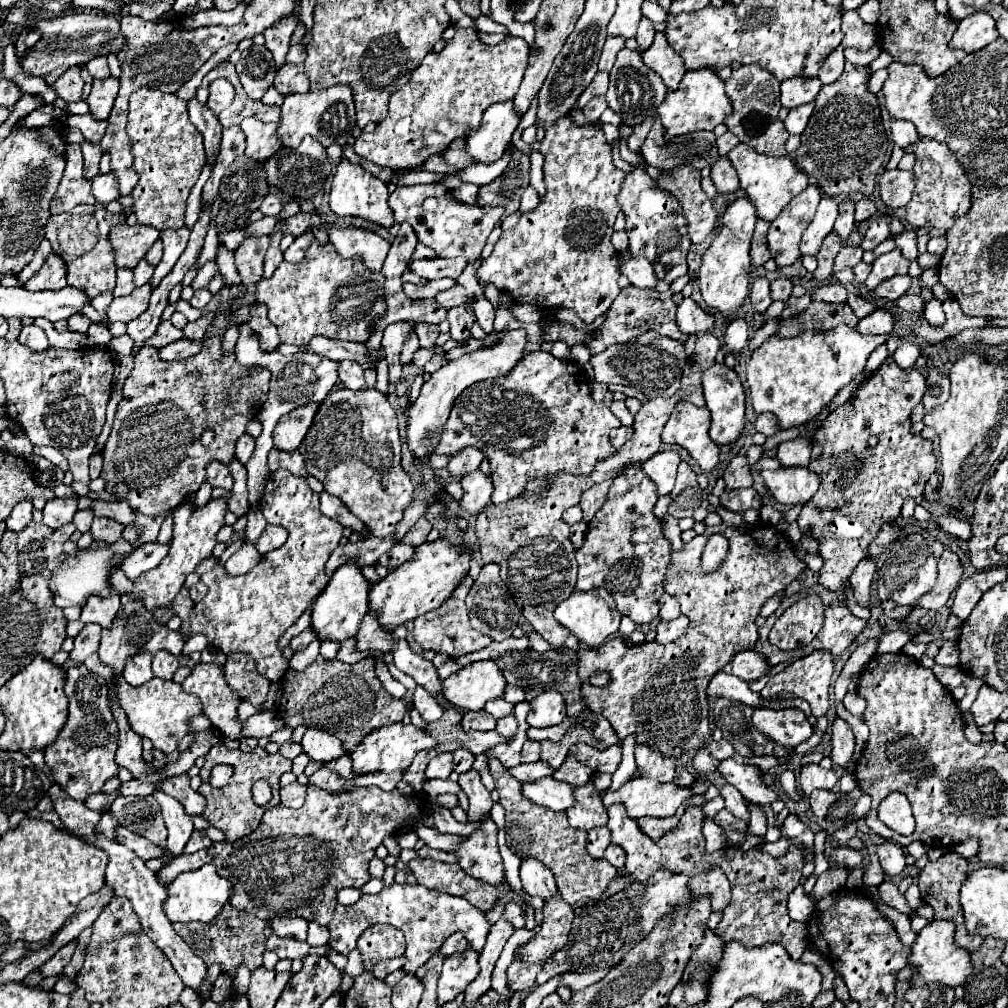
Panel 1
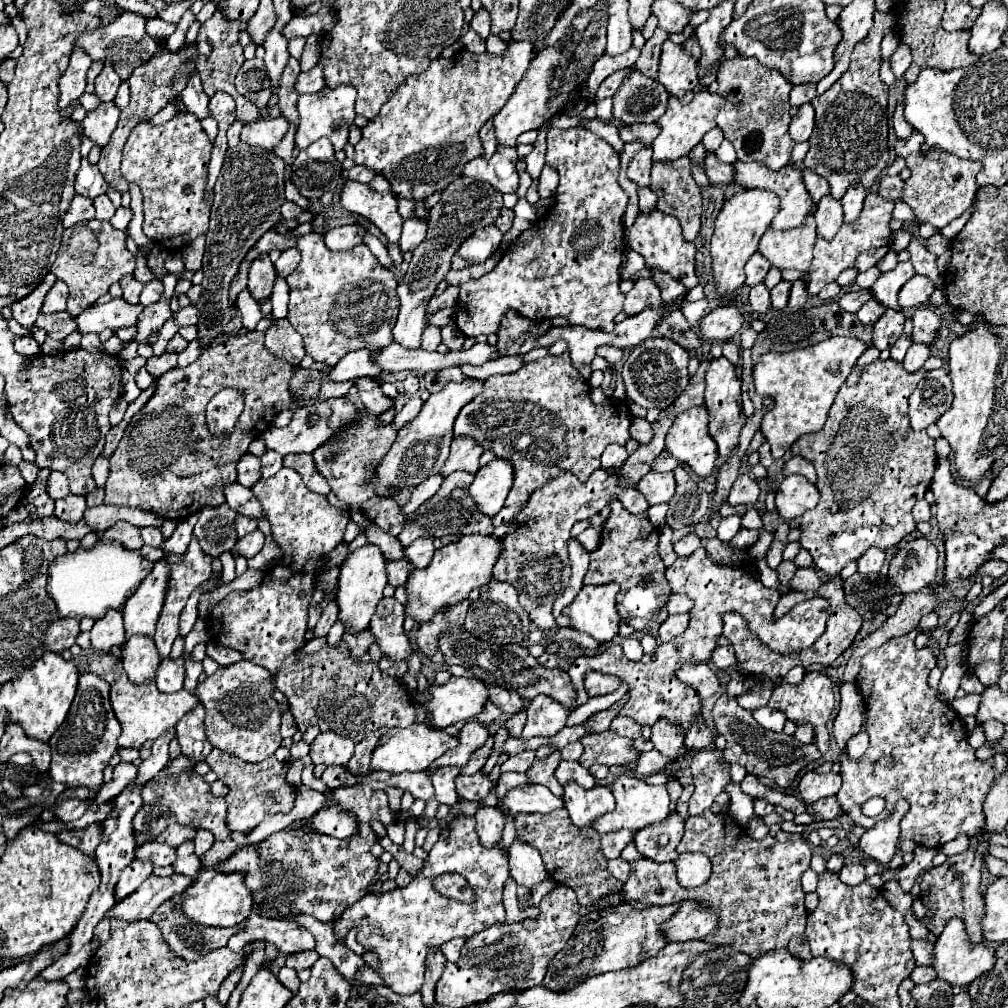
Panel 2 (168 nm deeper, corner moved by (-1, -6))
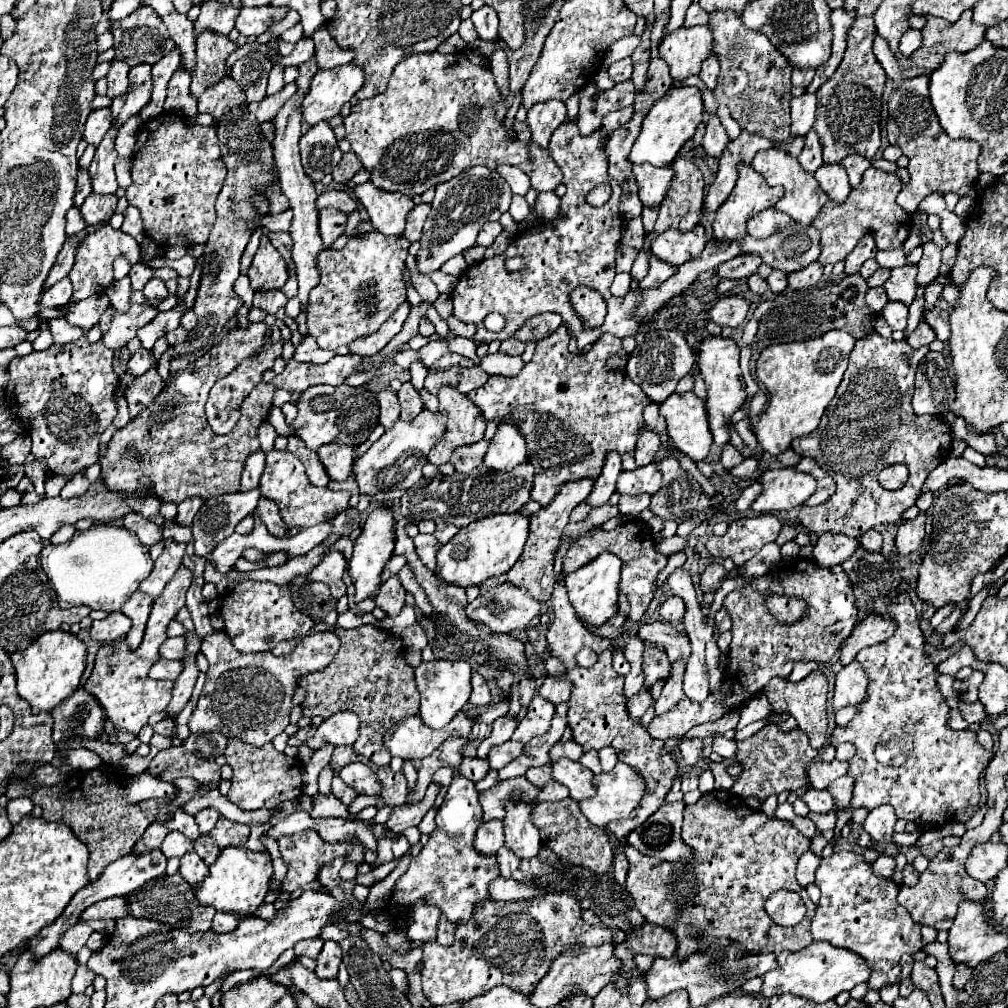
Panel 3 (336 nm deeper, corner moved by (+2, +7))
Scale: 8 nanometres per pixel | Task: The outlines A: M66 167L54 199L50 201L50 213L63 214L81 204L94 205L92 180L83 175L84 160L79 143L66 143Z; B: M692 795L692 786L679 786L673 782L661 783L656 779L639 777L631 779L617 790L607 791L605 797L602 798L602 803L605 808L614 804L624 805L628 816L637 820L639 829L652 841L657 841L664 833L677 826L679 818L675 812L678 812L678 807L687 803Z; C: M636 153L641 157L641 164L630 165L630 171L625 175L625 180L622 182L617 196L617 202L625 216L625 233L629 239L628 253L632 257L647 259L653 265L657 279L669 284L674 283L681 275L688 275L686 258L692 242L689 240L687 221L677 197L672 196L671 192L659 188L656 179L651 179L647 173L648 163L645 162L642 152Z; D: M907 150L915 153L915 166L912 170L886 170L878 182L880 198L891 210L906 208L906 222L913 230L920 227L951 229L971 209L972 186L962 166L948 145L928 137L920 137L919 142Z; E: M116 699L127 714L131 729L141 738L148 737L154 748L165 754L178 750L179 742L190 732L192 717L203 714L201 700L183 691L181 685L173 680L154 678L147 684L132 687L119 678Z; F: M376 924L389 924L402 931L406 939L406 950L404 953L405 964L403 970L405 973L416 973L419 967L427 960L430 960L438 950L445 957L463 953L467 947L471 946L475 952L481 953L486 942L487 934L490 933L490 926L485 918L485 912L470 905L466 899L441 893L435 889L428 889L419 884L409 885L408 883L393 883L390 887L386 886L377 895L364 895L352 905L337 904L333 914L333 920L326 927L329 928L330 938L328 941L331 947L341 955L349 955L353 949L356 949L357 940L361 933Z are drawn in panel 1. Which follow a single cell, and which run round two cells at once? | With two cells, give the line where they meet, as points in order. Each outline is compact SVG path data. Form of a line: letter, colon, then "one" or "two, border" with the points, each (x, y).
A: one
B: two, border (675, 815), (643, 816), (637, 820)
C: one
D: two, border (912, 170), (914, 187), (905, 205), (906, 207)
E: one
F: two, border (470, 945), (459, 931), (455, 931), (442, 943), (440, 949)

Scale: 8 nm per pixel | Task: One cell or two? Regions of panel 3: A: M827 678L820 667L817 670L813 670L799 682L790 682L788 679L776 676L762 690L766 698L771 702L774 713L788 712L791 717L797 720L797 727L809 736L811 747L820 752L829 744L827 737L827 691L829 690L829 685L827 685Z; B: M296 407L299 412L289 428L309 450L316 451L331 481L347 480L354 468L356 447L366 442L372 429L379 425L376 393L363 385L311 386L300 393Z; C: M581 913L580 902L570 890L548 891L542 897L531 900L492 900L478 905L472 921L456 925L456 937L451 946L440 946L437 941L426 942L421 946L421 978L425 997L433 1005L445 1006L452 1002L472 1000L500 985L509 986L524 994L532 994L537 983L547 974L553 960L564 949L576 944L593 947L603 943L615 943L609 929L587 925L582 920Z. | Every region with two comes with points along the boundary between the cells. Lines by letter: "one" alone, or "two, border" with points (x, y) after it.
A: one
B: two, border (355, 447), (352, 444), (330, 441), (315, 450)
C: one

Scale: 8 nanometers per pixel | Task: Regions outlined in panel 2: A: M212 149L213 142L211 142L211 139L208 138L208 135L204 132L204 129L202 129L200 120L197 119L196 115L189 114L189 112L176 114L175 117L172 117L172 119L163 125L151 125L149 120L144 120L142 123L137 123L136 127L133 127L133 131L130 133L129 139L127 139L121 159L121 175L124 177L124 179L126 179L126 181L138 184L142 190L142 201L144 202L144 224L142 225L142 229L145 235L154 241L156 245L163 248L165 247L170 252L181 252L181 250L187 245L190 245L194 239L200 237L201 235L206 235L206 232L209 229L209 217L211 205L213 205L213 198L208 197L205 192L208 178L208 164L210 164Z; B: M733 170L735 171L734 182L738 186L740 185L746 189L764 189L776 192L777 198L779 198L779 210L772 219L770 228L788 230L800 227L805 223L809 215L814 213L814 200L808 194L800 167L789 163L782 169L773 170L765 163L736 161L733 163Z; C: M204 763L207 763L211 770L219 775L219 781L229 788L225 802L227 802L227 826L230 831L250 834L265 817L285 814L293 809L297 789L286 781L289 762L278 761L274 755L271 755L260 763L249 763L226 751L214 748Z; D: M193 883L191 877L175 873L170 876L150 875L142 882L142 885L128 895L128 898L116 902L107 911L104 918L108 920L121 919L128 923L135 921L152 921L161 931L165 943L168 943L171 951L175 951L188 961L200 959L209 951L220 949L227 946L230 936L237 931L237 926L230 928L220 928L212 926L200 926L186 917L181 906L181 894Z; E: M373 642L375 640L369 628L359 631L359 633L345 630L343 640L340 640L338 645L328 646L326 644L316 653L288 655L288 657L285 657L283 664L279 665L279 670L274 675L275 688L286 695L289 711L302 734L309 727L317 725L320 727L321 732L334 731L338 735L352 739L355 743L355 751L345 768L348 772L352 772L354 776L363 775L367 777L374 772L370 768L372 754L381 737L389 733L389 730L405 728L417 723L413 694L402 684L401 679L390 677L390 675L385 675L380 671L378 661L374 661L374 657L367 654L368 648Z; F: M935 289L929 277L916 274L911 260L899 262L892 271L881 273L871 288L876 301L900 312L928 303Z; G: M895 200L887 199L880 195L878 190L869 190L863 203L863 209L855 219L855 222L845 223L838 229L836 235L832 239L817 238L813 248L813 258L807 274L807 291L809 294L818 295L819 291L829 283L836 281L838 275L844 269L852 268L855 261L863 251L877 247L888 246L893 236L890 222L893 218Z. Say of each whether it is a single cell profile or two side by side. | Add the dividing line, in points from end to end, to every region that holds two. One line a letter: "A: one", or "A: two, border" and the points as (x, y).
A: one
B: one
C: one
D: two, border (180, 895), (174, 895), (162, 902), (148, 916), (149, 919)
E: two, border (343, 640), (348, 648), (348, 652), (353, 657), (357, 658), (366, 654)
F: two, border (917, 274), (914, 274), (900, 288), (897, 294), (899, 305), (902, 308)
G: one

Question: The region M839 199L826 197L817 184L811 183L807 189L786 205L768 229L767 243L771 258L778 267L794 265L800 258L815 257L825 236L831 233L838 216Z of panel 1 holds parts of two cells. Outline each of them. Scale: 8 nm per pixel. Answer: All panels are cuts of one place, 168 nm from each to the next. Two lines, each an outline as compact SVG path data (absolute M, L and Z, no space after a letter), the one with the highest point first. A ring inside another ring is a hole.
M811 183L770 222L768 249L779 268L794 265L800 259L799 244L803 232L815 216L822 196L817 184Z
M822 196L815 216L805 228L799 244L800 258L815 257L825 236L831 233L838 216L839 199Z

